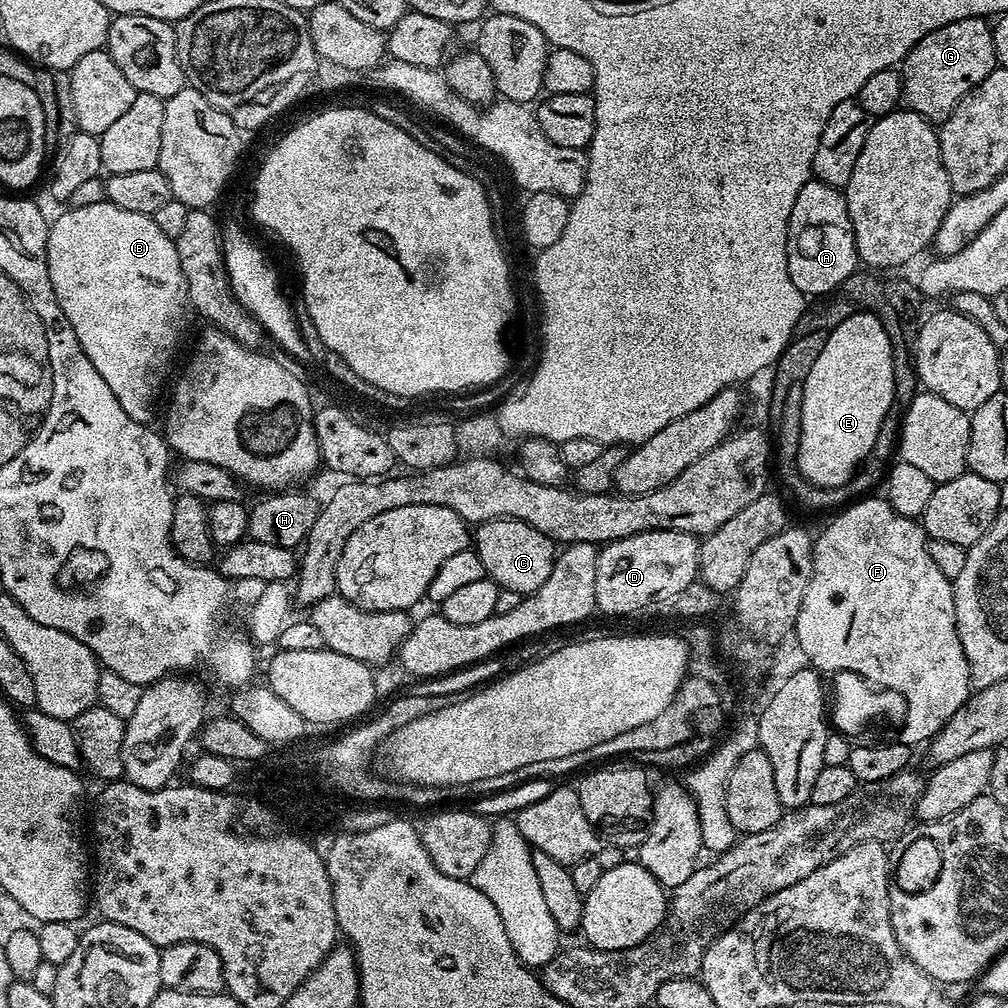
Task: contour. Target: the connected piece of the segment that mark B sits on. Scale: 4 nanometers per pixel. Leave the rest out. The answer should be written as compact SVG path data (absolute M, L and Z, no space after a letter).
M109 204L69 207L48 229L48 273L58 306L70 322L86 358L102 374L122 410L140 424L148 424L152 403L160 396L160 383L168 372L172 351L184 332L184 315L190 312L188 287L178 262L176 241L171 240L146 214L134 214Z

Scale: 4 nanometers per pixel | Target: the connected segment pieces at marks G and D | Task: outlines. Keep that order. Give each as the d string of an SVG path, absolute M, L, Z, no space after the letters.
M971 16L970 18L958 18L958 22L950 22L950 26L942 26L926 34L900 63L903 82L900 95L901 105L907 111L918 113L932 124L941 124L947 120L971 91L998 66L992 31L993 25L985 17Z
M659 528L653 532L639 532L630 538L616 540L605 544L596 554L596 577L594 578L594 594L597 609L608 616L628 616L631 612L640 612L643 608L651 609L662 598L671 598L674 594L682 594L686 586L694 583L700 566L700 540L688 532L675 532Z

